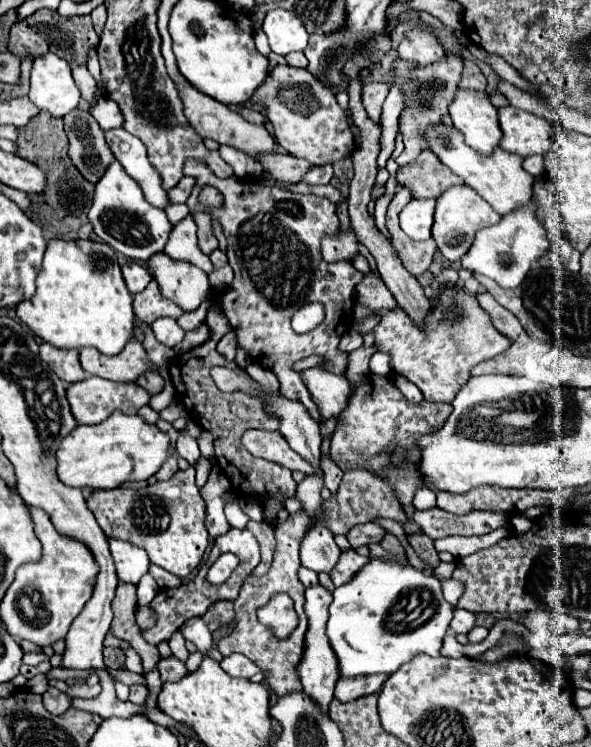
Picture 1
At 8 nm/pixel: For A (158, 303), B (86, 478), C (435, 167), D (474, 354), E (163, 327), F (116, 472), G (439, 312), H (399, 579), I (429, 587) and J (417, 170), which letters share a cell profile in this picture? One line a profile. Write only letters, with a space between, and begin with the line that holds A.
A
B F
C J
D G
E
H I

